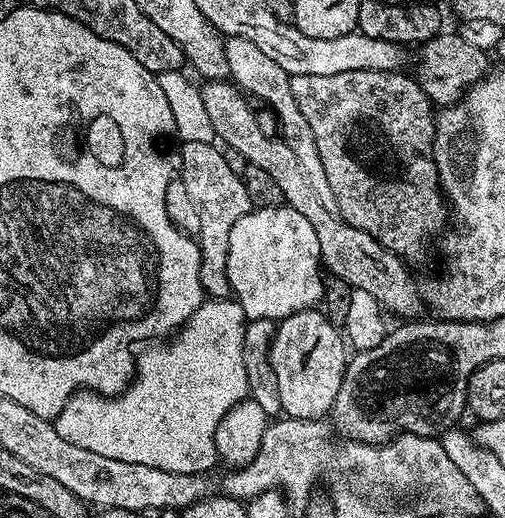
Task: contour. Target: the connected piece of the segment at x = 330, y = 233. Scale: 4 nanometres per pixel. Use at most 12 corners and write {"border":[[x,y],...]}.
{"border":[[207,80],[226,148],[269,172],[317,232],[322,265],[388,315],[418,315],[408,263],[340,220],[297,156],[263,131],[244,91]]}

